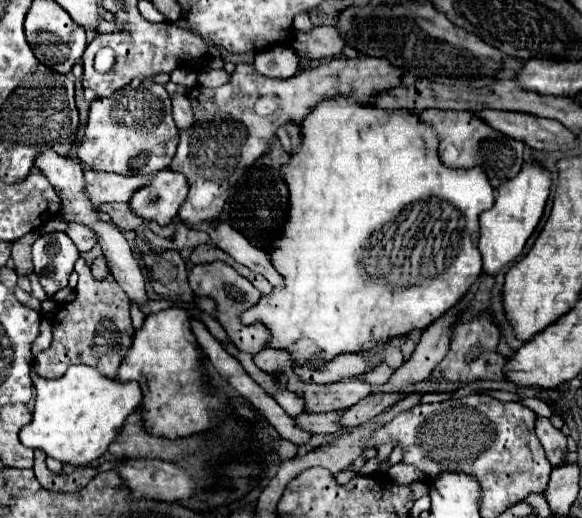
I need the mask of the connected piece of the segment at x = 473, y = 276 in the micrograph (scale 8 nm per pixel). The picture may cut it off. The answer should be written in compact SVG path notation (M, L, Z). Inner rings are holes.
M345 99L323 101L311 111L311 115L307 115L307 119L301 125L301 133L303 133L303 139L301 139L301 147L299 147L297 155L293 155L289 165L283 167L283 179L287 179L289 195L291 195L291 215L285 223L283 237L279 239L279 247L275 247L275 255L271 255L275 269L285 277L285 287L283 289L275 287L269 297L261 297L261 301L251 311L243 313L243 323L255 323L255 319L259 319L271 331L271 343L267 343L269 347L289 349L295 363L311 361L315 365L317 359L333 359L339 353L357 353L359 349L369 349L381 341L395 337L395 335L407 335L413 329L425 329L435 319L439 319L445 311L455 307L463 299L463 295L471 289L471 285L481 277L481 255L477 249L477 239L479 239L477 219L479 219L481 211L487 211L493 207L493 189L489 185L487 175L483 175L483 171L479 171L479 167L475 167L471 171L455 171L455 169L443 167L437 157L439 141L435 139L435 131L431 131L431 127L425 127L419 121L419 117L411 111L403 111L403 109L389 111L389 109L365 107L355 101L345 101ZM405 207L407 207L407 219L401 217ZM385 225L387 225L387 245L399 245L399 257L405 257L405 251L423 251L423 257L433 257L431 259L433 267L443 267L441 273L435 275L433 279L423 281L421 285L407 287L407 291L395 291L391 285L387 285L387 281L369 275L363 265L363 251L367 251L367 247L373 241L373 235L379 229L383 229Z

